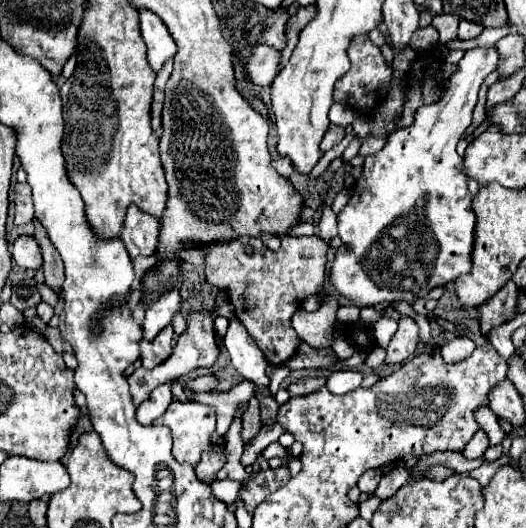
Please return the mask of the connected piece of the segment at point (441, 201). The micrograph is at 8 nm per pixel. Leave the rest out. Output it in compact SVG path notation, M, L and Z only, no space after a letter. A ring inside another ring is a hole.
M474 47L466 51L458 63L458 71L450 77L450 89L446 95L438 103L422 105L416 111L414 123L410 127L392 131L384 149L366 157L364 171L352 187L350 201L338 213L338 237L342 239L342 247L336 251L330 269L336 293L348 297L358 307L374 307L394 301L406 301L414 305L434 287L442 287L460 275L470 273L476 215L470 203L472 193L466 185L464 163L456 153L456 143L470 127L480 85L496 69L496 65L496 47ZM420 251L424 259L418 259Z

